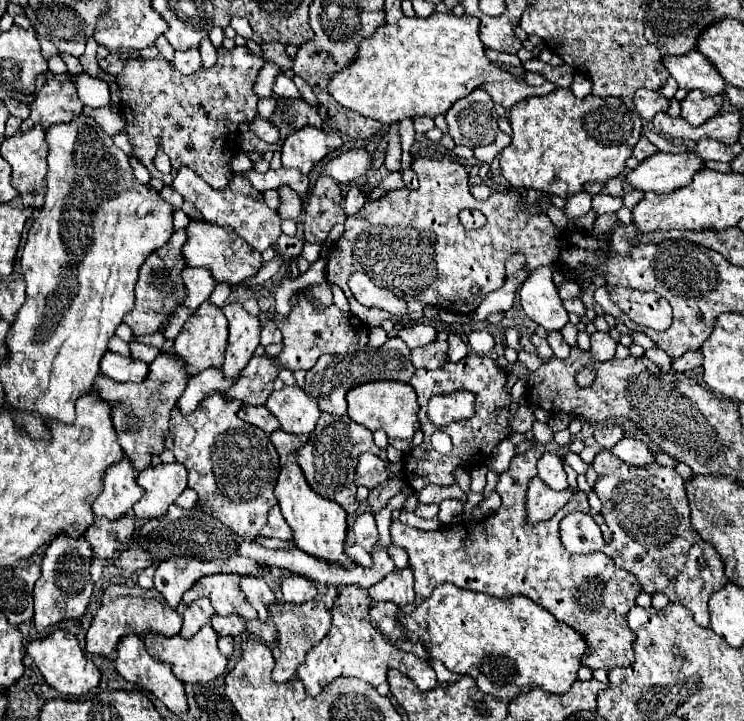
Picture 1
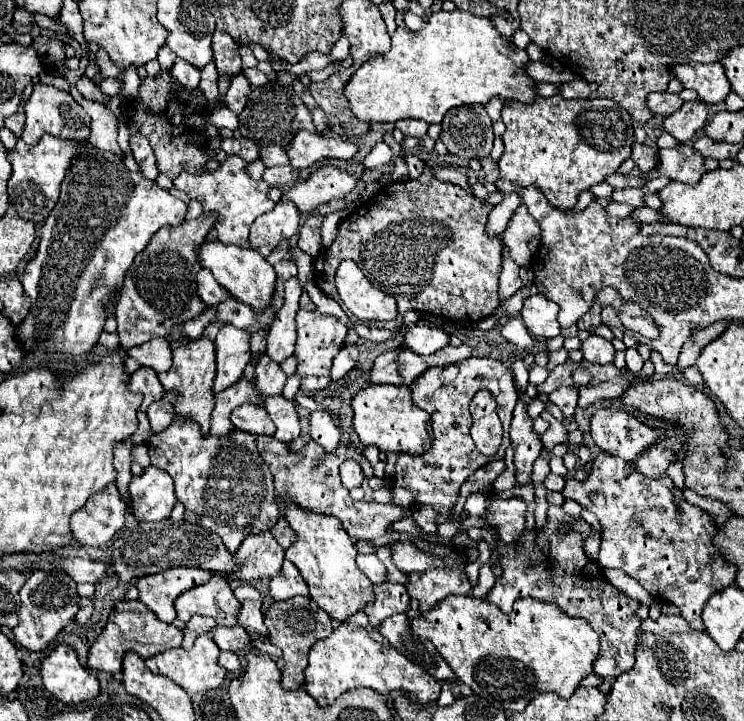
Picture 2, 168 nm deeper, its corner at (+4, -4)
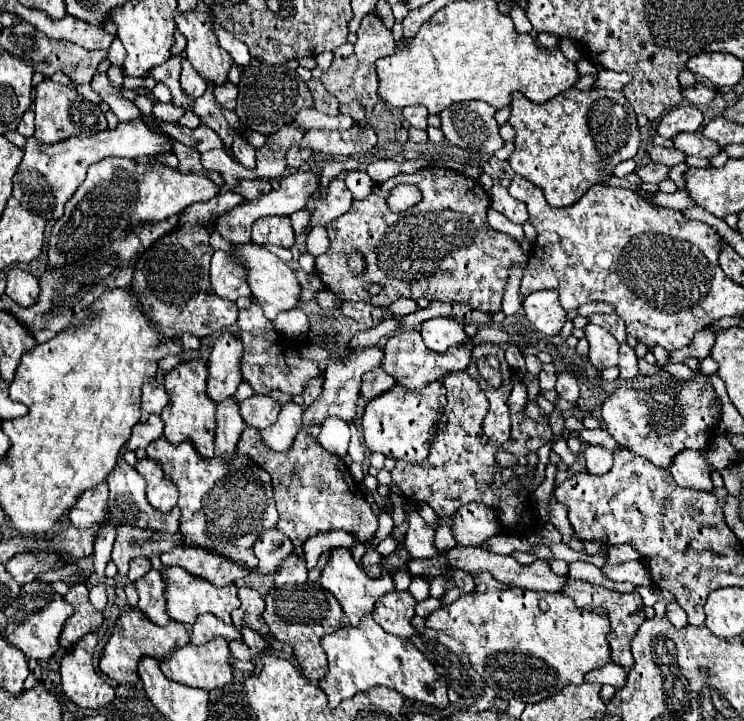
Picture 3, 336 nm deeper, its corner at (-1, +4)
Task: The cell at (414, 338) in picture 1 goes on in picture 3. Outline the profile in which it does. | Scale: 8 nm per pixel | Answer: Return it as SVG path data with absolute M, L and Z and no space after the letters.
M432 318L422 322L420 334L426 346L434 352L446 352L452 346L458 346L468 340L464 334L464 324L454 318Z

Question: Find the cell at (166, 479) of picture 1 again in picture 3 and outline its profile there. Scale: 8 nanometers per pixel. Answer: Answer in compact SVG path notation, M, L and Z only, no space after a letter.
M144 458L144 460L138 460L136 470L144 476L144 480L148 484L146 486L146 496L150 500L150 504L154 508L158 508L160 512L170 512L178 502L178 488L164 474L162 464L160 462L156 464L156 460Z

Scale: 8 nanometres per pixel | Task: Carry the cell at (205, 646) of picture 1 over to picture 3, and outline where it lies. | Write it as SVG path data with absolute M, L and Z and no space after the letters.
M212 638L210 642L202 644L202 646L194 646L194 644L186 644L182 648L176 648L170 658L160 662L160 670L174 682L186 684L186 686L194 686L194 688L202 688L202 690L212 690L212 688L220 688L224 684L228 684L232 680L232 666L230 666L230 650L228 650L228 642L224 638Z

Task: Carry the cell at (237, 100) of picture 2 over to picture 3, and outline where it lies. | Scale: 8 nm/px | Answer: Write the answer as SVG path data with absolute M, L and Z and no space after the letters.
M226 80L222 86L216 86L216 88L214 88L214 96L218 98L218 102L220 102L220 104L224 104L224 106L226 106L226 108L230 108L230 110L234 110L234 108L236 108L238 86Z

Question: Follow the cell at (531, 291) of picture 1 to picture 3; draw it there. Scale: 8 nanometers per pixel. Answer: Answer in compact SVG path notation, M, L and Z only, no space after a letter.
M536 290L524 298L526 318L534 324L536 330L544 334L558 334L566 322L566 312L558 302L558 292L554 290Z

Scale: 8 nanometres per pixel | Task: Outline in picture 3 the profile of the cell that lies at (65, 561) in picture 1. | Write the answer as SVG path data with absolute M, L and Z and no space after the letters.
M28 582L22 586L18 600L14 600L14 604L4 612L8 618L4 638L12 642L16 648L20 648L26 654L26 658L48 660L58 650L60 632L64 628L66 618L70 618L72 612L72 606L58 592L54 592L48 582Z

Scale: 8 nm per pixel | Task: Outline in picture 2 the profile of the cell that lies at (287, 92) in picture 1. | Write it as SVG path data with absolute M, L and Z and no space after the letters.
M243 66L241 70L243 70L245 78L247 78L253 86L263 86L263 84L267 84L267 76L265 76L261 70L257 70L257 68L247 68L247 66Z

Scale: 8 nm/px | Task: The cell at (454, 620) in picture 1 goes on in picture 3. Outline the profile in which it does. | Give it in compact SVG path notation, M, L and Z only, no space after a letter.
M522 588L484 594L472 592L460 596L452 604L442 604L436 608L430 616L426 616L426 624L458 640L464 646L472 668L490 688L496 692L506 690L506 698L516 698L522 702L542 702L568 684L578 686L584 682L586 672L602 668L606 662L610 662L610 646L606 640L610 630L608 618L602 610L576 608L574 600L570 600L566 594L534 592Z

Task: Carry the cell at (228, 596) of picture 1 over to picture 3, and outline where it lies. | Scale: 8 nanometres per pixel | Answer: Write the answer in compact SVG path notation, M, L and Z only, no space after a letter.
M153 556L150 558L152 568L162 570L166 580L168 580L168 588L166 588L166 598L168 598L168 612L170 616L176 620L176 622L182 622L182 624L188 624L192 626L196 616L204 614L204 612L212 612L216 616L220 616L226 624L232 624L232 618L230 618L230 612L234 608L238 608L240 600L236 596L236 586L234 584L226 584L226 586L216 586L200 576L194 576L186 570L178 566L166 567L162 564L159 556Z

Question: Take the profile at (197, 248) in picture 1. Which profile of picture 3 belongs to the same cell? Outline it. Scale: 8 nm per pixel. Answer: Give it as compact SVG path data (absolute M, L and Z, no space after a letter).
M252 242L234 246L232 248L232 258L246 270L248 286L252 290L252 296L258 300L258 304L266 312L266 318L274 320L280 312L292 310L298 304L300 284L298 284L292 268L288 268L280 258L276 258L274 254L270 254L266 250L266 246L258 246L258 244L252 244Z

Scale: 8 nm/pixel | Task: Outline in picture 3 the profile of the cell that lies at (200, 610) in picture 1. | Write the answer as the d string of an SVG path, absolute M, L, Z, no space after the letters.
M214 614L198 616L198 620L194 622L192 632L190 632L190 642L192 644L204 644L206 640L210 640L214 636L222 636L226 640L240 640L240 630L224 624L224 620L214 616Z

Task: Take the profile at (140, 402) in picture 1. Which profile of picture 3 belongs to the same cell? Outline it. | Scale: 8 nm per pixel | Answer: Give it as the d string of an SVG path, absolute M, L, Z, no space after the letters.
M124 458L118 460L118 466L114 468L114 472L110 472L110 476L106 478L108 486L110 486L110 512L122 522L122 524L130 524L130 526L140 526L140 528L154 528L158 532L176 532L178 524L180 524L180 508L176 506L172 512L162 514L158 512L154 506L150 506L150 502L146 500L146 482L144 478L126 464Z

